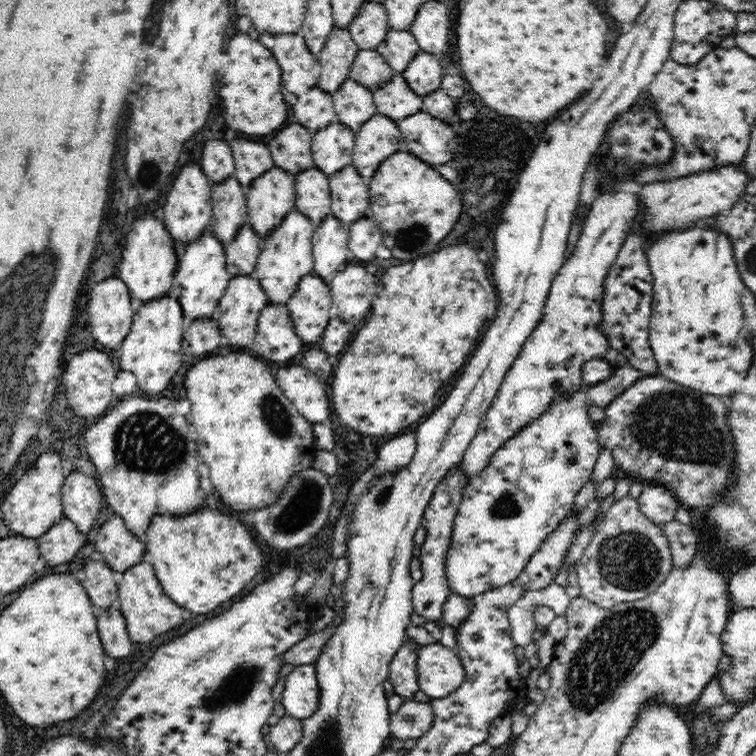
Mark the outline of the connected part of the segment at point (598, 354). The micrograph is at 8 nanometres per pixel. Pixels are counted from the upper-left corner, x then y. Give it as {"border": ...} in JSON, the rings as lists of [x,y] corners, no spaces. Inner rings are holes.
{"border":[[[622,192],[600,193],[587,212],[584,230],[554,277],[542,322],[530,334],[504,375],[481,429],[463,454],[461,472],[467,484],[490,466],[494,454],[510,438],[537,422],[558,398],[568,400],[572,394],[580,392],[584,386],[582,366],[592,359],[604,359],[610,352],[610,339],[602,331],[606,276],[622,248],[626,231],[637,222],[638,214],[640,207],[636,195]]]}

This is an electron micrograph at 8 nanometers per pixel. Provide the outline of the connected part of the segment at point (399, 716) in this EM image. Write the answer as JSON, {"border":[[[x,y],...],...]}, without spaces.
{"border":[[[404,701],[398,712],[390,715],[387,738],[394,742],[406,742],[410,738],[419,739],[432,726],[434,715],[430,704]]]}

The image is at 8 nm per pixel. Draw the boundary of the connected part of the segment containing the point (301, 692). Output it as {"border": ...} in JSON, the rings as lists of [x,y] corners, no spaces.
{"border":[[[302,665],[283,681],[278,694],[286,714],[302,720],[318,710],[320,690],[317,687],[316,669]]]}

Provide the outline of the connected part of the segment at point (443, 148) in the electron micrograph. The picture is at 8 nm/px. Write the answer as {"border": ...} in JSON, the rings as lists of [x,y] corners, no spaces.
{"border":[[[422,110],[398,120],[397,125],[404,137],[405,150],[417,158],[434,167],[454,162],[455,155],[448,142],[457,133],[456,125]]]}

